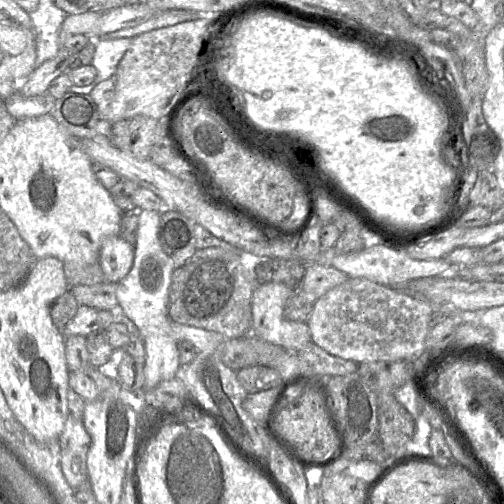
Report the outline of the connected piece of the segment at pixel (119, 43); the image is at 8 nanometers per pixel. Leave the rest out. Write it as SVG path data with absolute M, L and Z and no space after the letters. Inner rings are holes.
M134 38L94 39L95 52L92 65L97 70L94 81L85 87L73 86L68 92L90 95L92 90L102 81L116 75L117 67L130 48Z

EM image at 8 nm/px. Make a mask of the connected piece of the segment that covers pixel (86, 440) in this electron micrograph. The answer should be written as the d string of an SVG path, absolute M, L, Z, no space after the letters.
M72 415L66 420L59 437L61 447L61 468L66 480L73 486L88 481L87 454L91 436L82 419Z

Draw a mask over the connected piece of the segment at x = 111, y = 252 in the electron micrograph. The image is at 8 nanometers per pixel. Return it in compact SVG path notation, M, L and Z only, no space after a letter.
M119 236L106 238L101 246L99 263L105 281L118 283L130 272L134 260L133 246Z

